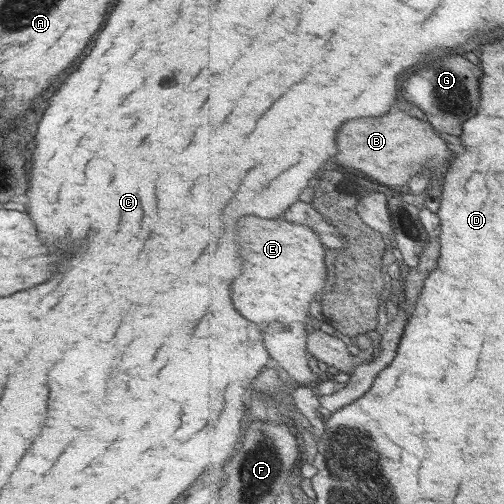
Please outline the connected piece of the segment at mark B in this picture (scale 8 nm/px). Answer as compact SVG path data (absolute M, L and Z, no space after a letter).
M393 110L389 116L357 118L349 120L337 136L341 152L335 156L339 164L355 168L381 184L393 184L406 188L409 178L417 172L445 166L449 156L447 142L433 132L429 122L421 122L403 110Z

